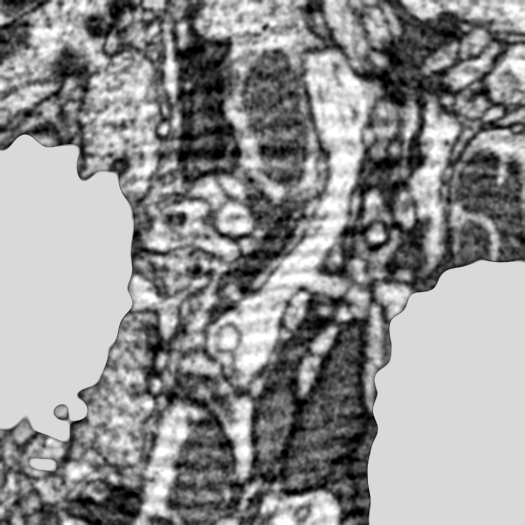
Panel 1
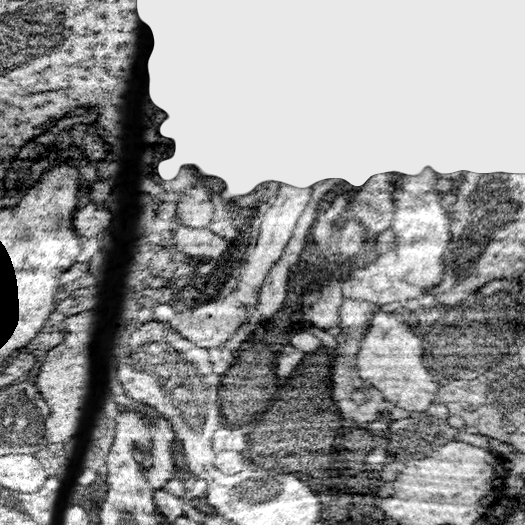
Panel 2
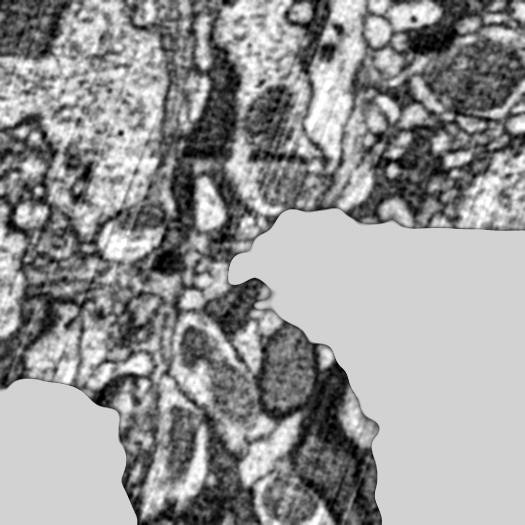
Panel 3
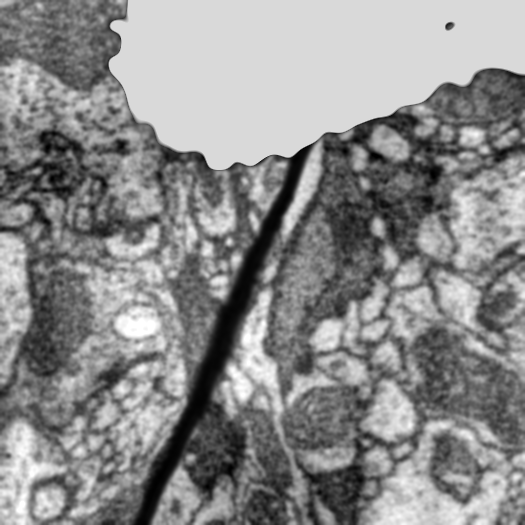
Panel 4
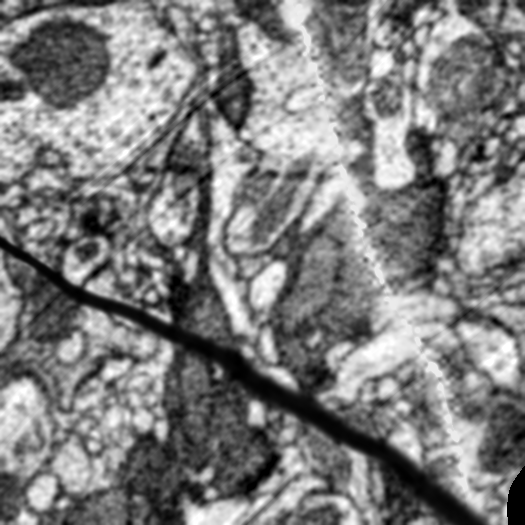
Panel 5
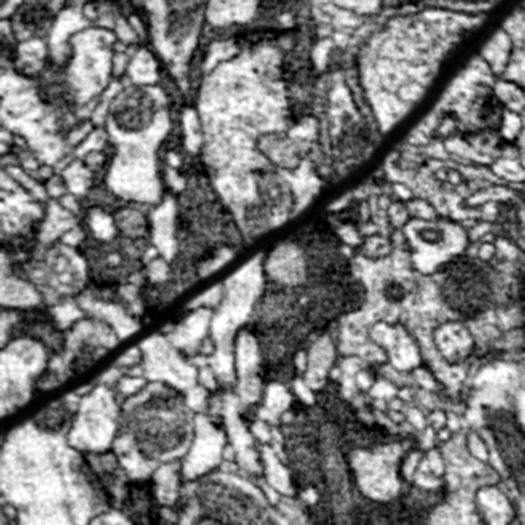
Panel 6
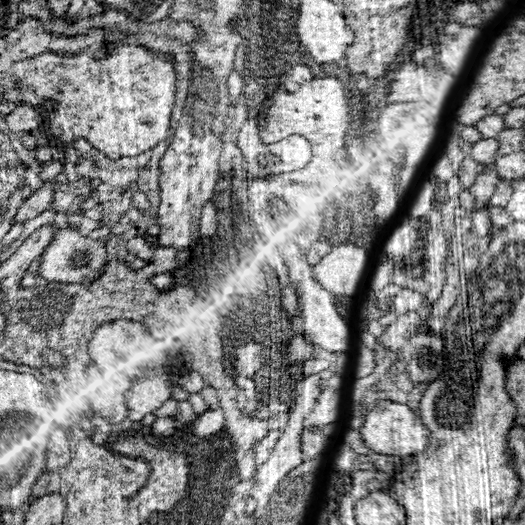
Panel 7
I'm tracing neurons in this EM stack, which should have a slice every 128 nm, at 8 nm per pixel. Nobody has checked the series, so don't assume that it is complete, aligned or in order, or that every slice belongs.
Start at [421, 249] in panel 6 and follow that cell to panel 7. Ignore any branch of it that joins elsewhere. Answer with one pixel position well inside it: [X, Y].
[68, 258]

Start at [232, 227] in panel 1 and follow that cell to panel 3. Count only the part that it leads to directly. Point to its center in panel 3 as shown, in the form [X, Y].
[210, 212]

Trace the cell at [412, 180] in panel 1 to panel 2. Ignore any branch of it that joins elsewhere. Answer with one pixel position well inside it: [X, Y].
[415, 265]

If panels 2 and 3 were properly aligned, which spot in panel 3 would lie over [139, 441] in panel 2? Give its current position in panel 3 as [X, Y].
[179, 445]

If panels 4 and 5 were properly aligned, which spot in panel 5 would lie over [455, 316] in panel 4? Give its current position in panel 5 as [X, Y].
[455, 334]

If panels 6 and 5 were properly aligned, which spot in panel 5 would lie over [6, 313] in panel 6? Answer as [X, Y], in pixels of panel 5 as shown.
[519, 315]

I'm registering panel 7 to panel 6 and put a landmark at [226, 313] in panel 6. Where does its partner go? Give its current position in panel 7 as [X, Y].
[310, 337]

